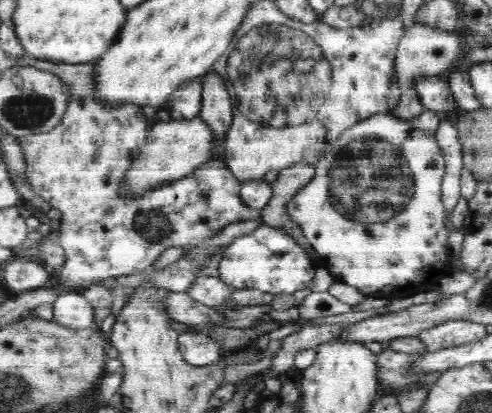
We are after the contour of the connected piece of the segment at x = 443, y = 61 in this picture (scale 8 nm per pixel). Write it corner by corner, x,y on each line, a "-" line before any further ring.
422,25
410,27
399,42
399,48
395,56
396,88
400,93
415,88
423,78
434,75
442,76
466,52
459,42
461,38
454,32
434,31

